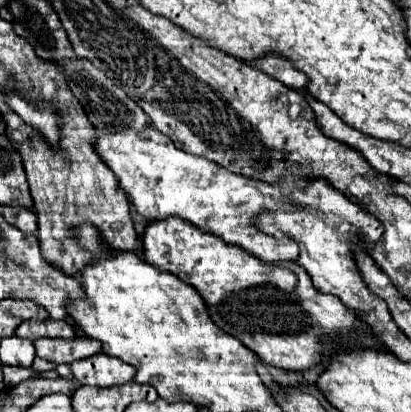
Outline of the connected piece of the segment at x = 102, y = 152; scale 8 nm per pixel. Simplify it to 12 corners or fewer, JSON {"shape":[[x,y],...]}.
{"shape":[[154,127],[96,151],[144,219],[176,215],[262,261],[294,241],[256,227],[294,205],[184,153]]}

